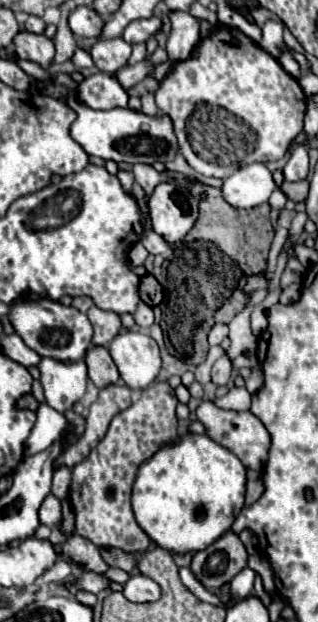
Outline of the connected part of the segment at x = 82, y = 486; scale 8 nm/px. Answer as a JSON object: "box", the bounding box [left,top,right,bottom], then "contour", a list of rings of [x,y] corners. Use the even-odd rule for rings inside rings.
{"box":[69,381,177,553],"contour":[[[167,381],[153,383],[141,397],[131,403],[129,409],[121,411],[101,439],[101,443],[79,463],[73,467],[71,493],[69,501],[75,513],[75,535],[89,539],[97,547],[113,547],[123,549],[127,553],[145,551],[151,541],[135,523],[131,511],[131,487],[135,481],[135,473],[139,465],[149,459],[161,445],[169,443],[177,435],[177,407],[175,391]],[[113,487],[113,497],[107,497],[107,489]]]}

